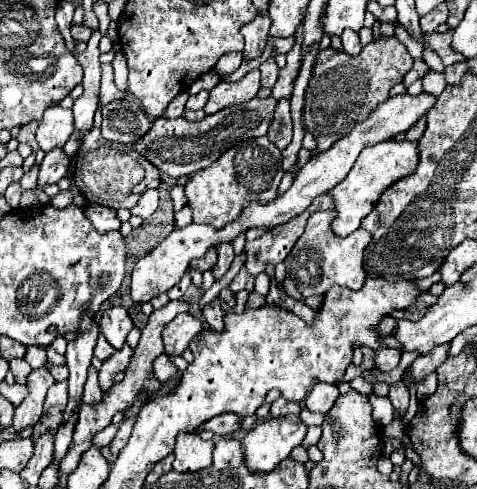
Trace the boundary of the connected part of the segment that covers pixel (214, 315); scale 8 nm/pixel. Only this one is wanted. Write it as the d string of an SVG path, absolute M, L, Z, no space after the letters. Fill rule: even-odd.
M213 300L213 304L209 304L209 308L203 308L203 318L213 330L223 328L223 316L225 316L225 312L221 308L221 300Z

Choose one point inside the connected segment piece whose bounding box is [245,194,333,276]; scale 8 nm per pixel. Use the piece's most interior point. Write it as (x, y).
(272, 248)

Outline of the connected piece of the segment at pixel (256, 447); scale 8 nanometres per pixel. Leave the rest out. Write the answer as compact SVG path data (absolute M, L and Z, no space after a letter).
M299 416L263 420L241 440L245 466L253 472L269 472L303 442L305 430Z

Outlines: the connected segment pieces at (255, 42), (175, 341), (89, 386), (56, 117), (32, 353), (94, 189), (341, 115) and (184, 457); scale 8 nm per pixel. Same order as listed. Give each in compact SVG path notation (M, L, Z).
M257 12L249 24L241 26L241 34L245 38L243 58L259 58L269 38L269 14Z
M177 314L165 328L163 328L163 344L165 354L179 356L189 346L189 340L201 332L201 320L191 314Z
M91 365L88 369L82 402L85 404L96 404L100 402L101 399L102 391L99 387L98 370Z
M61 106L47 108L43 120L37 128L37 144L41 150L49 152L53 148L61 148L69 136L73 134L73 112L63 110Z
M29 346L25 360L31 364L31 368L39 368L47 362L47 350L41 348L41 346Z
M93 128L89 132L89 136L85 136L85 140L83 140L83 150L77 160L77 168L73 172L75 184L85 186L85 196L89 196L87 200L93 204L101 204L101 206L107 206L113 210L133 208L145 190L159 188L159 170L153 164L149 164L145 158L143 160L141 158L143 156L137 154L135 150L131 150L129 144L109 142L101 136L99 128Z
M395 36L381 38L379 42L367 44L359 52L359 56L349 56L347 52L335 50L335 48L321 50L319 56L317 56L317 62L313 66L313 74L311 74L309 86L305 90L305 108L303 108L305 128L317 140L317 148L313 152L317 154L317 152L329 150L329 146L333 142L337 142L339 138L347 136L353 130L353 126L357 124L359 118L369 118L375 112L375 108L389 98L389 90L395 84L399 84L403 80L403 74L407 74L409 70L411 70L411 56L409 56L409 52L405 50L405 46Z
M179 434L175 442L175 462L177 472L197 472L211 464L213 440L201 440L197 434Z

